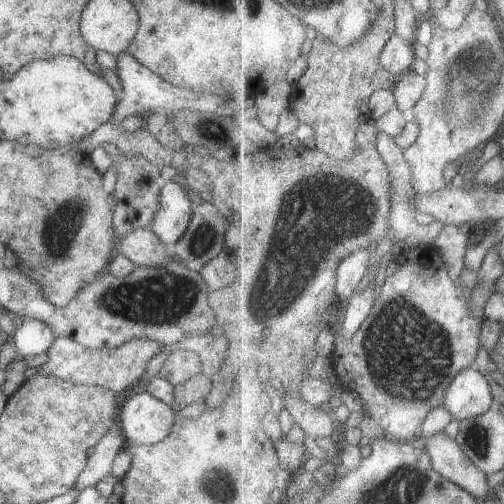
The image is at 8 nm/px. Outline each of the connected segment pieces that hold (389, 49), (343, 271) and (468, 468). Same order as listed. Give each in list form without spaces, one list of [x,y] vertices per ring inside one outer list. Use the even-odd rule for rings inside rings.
[[[396,33],[386,45],[381,56],[381,63],[395,75],[401,77],[412,70],[416,62],[416,52],[413,43]]]
[[[366,248],[350,258],[346,258],[340,266],[340,282],[338,282],[338,294],[346,300],[357,293],[358,286],[362,284],[364,276],[369,271],[372,250]]]
[[[445,431],[426,438],[426,449],[438,472],[474,493],[476,498],[484,498],[486,501],[496,497],[495,488],[488,482],[489,474],[476,466],[457,439],[450,438]]]

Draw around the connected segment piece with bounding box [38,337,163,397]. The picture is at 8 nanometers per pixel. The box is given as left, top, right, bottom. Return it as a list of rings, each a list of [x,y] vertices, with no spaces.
[[[57,337],[46,350],[46,363],[38,368],[43,375],[65,380],[75,385],[98,385],[119,397],[143,381],[148,363],[161,352],[163,345],[150,339],[135,338],[113,349],[87,349],[66,337]]]

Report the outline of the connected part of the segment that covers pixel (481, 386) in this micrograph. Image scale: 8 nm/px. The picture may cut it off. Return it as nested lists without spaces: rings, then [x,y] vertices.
[[[475,367],[461,372],[448,390],[445,408],[460,422],[481,417],[496,404],[492,396],[489,372],[480,372]]]

